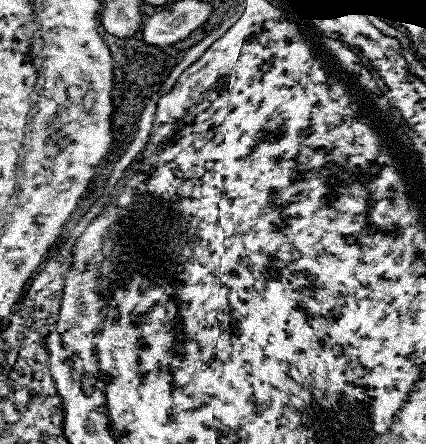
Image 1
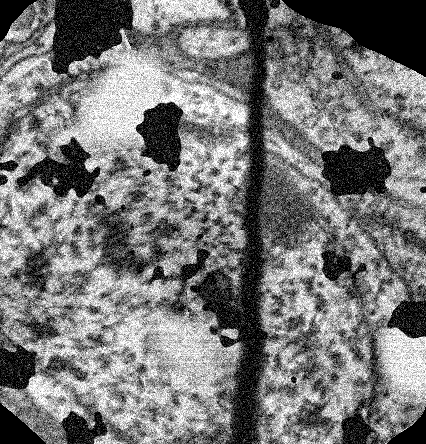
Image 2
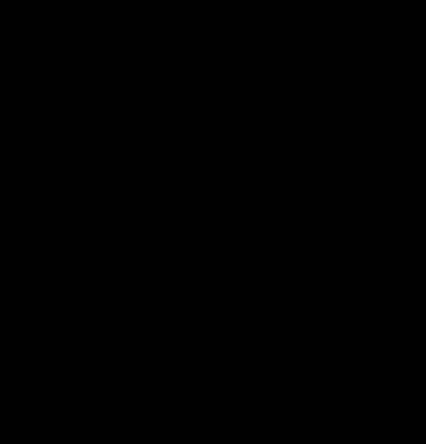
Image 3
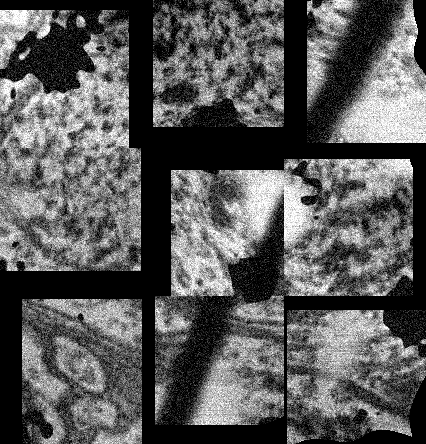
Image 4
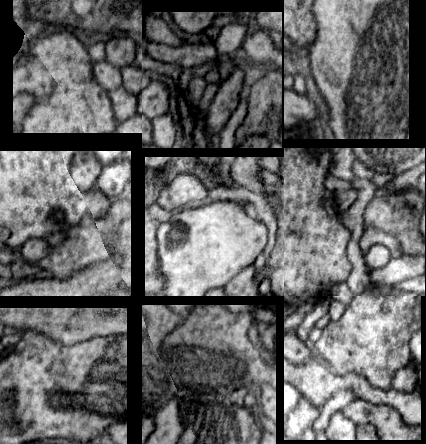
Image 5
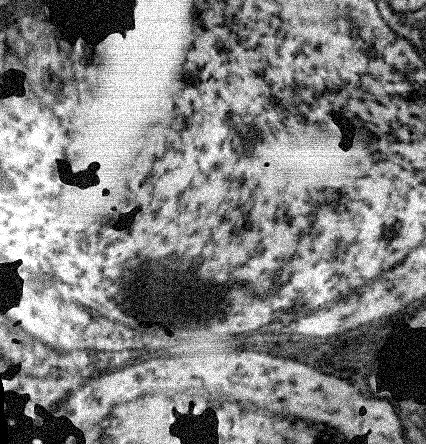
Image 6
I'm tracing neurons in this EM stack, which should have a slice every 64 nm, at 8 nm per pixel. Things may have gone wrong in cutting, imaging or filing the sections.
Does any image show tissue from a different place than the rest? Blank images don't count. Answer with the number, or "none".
5

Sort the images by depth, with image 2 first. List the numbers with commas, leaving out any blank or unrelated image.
2, 1, 4, 6

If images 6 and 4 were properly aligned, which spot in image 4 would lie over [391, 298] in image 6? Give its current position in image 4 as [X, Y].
[101, 321]

